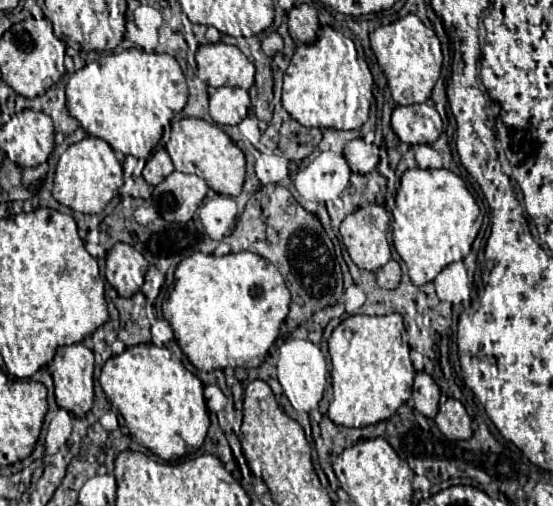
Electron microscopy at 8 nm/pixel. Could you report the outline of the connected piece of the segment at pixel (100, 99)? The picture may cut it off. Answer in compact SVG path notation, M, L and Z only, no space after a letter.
M129 48L85 64L73 72L65 86L67 110L83 130L105 140L125 156L149 158L163 136L163 128L177 116L189 98L189 88L179 62L171 54Z

